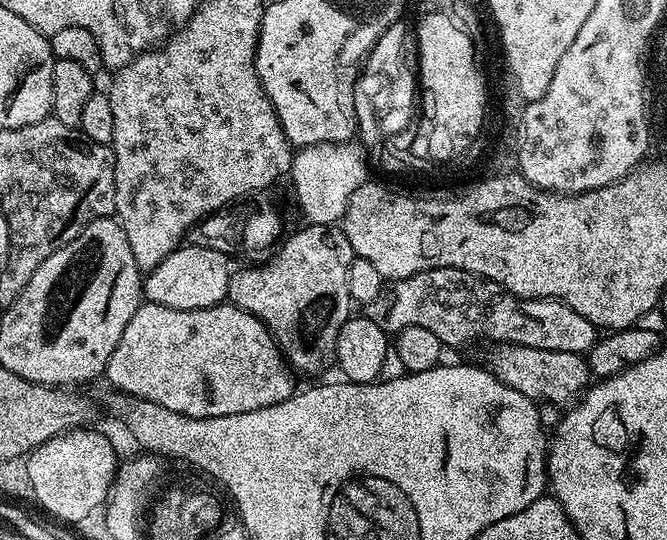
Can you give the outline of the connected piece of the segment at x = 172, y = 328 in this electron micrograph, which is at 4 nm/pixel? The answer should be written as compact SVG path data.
M227 302L215 304L206 310L170 310L170 306L141 303L134 318L130 318L130 322L126 322L126 330L122 330L122 338L118 338L118 346L114 346L114 354L110 354L110 362L106 369L106 380L116 387L117 393L137 400L154 402L166 410L174 410L174 414L186 414L190 418L222 418L226 414L246 414L250 410L286 402L297 391L298 385L296 385L295 378L297 379L293 369L280 353L280 346L270 334L267 326L258 318L254 318L254 314Z

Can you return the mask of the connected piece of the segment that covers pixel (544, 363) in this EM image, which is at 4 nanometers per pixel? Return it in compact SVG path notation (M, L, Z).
M500 344L489 348L492 349L486 361L488 371L531 400L568 406L589 387L588 361L579 352L555 352L521 344Z

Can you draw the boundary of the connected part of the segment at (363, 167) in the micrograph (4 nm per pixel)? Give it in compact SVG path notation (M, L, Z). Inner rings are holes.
M363 143L311 144L293 155L290 181L296 191L296 200L304 211L304 220L310 224L339 225L343 221L350 198L358 186L368 179L370 157Z

